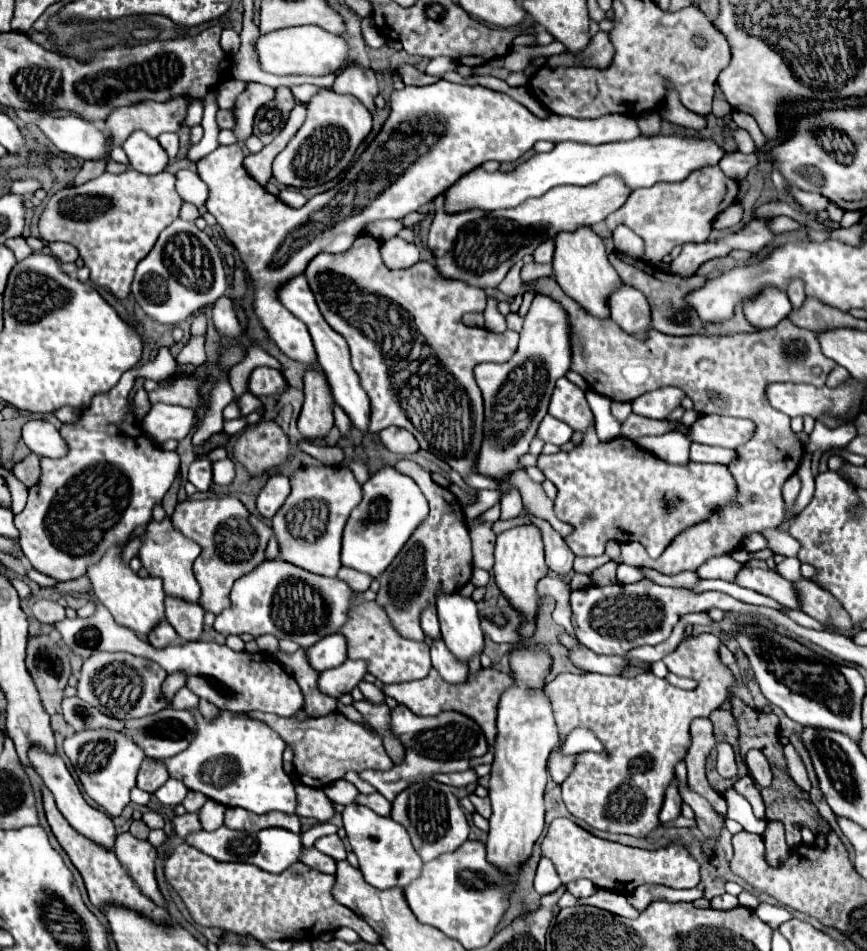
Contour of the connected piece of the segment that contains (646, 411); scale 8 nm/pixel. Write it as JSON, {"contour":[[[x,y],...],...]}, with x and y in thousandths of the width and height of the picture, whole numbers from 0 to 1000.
{"contour":[[[766,406],[754,412],[745,412],[745,414],[736,416],[728,423],[729,432],[746,440],[767,441],[773,437],[773,433],[777,429],[784,427],[784,423],[789,419],[791,419],[791,414],[784,408]]]}

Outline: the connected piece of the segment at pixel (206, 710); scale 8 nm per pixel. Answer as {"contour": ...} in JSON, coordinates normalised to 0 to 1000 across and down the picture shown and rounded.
{"contour":[[[231,736],[231,742],[228,742],[228,747],[231,747],[233,755],[235,755],[235,757],[240,757],[240,759],[249,757],[249,755],[251,755],[251,751],[254,751],[254,747],[251,747],[247,740],[238,738],[238,736]]]}

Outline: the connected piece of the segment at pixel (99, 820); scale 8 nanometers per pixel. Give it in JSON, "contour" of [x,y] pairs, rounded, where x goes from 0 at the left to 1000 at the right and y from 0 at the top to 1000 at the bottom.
{"contour":[[[37,784],[35,791],[32,791],[32,795],[35,795],[35,799],[37,799],[37,805],[39,805],[42,812],[46,814],[46,818],[51,820],[53,829],[62,835],[65,848],[67,848],[67,852],[72,854],[72,858],[78,862],[78,866],[81,866],[88,875],[92,875],[95,879],[99,879],[101,883],[111,885],[113,890],[118,890],[118,892],[122,892],[122,894],[129,894],[131,883],[134,883],[134,871],[131,871],[129,860],[127,860],[122,854],[118,854],[118,852],[104,848],[104,845],[97,841],[97,837],[92,835],[92,831],[90,831],[90,826],[88,826],[83,814],[78,812],[76,803],[72,801],[72,797],[69,797],[67,793],[62,793],[62,795],[53,793],[46,784]]]}

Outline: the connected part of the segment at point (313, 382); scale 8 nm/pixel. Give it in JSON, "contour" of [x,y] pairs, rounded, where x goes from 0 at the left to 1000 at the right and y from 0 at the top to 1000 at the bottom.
{"contour":[[[355,389],[351,393],[351,427],[344,440],[344,452],[351,461],[374,461],[385,448],[383,412],[374,393]]]}

